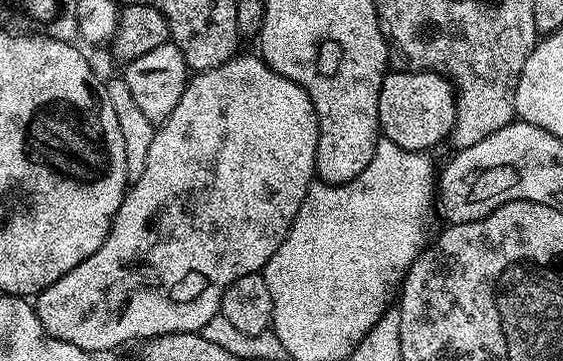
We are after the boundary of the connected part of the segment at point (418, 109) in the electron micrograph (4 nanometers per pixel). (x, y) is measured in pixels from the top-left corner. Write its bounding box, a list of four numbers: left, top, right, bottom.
[378,72,456,153]

